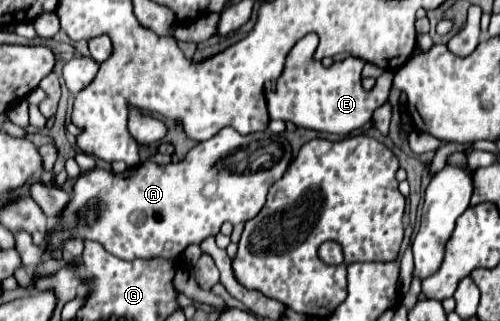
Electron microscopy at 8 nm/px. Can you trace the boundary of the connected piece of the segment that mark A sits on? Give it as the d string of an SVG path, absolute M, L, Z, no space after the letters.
M224 127L212 139L190 149L180 163L160 165L154 161L144 161L142 165L126 169L124 173L92 169L78 177L70 205L64 209L64 215L60 219L60 227L52 235L48 235L46 247L62 247L66 239L76 237L98 241L108 253L128 261L154 257L176 259L188 245L200 245L210 235L216 237L224 221L246 223L256 213L260 213L266 203L270 185L286 173L292 159L292 145L284 135L274 135L270 131L240 135L232 127Z

